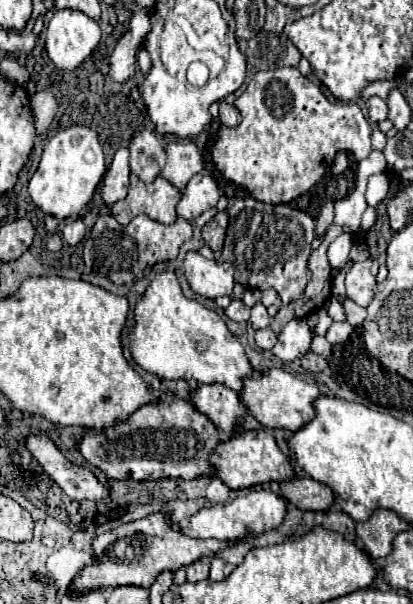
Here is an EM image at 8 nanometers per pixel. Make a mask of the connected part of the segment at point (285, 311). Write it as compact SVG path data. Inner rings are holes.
M332 224L328 234L324 236L322 244L312 252L310 256L310 262L308 262L308 268L312 272L312 278L304 290L304 296L296 302L290 302L288 306L282 306L278 310L278 314L272 318L270 322L270 328L280 334L280 330L292 320L292 318L302 318L306 314L310 314L310 310L318 310L326 298L330 298L330 292L332 292L332 276L330 276L330 264L328 264L328 258L326 258L326 250L328 246L342 234L342 226L336 226Z

